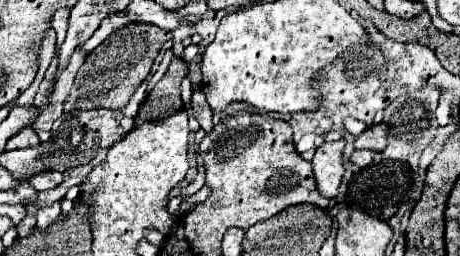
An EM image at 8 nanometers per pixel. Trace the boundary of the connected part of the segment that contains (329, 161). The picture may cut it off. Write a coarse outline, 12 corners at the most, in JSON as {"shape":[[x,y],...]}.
{"shape":[[346,140],[324,142],[312,160],[318,192],[338,194]]}

